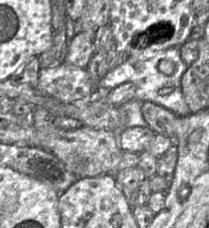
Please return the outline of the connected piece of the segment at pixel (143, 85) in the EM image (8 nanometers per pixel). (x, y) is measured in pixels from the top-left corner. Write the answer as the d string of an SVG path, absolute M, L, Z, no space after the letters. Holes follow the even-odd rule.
M180 47L166 49L146 59L129 56L125 62L104 76L98 88L112 90L123 83L132 82L136 85L135 99L141 103L152 102L170 110L179 117L184 117L191 114L181 89L181 78L187 68L188 65L181 59ZM161 60L174 63L172 74L165 75L158 70L158 64Z

